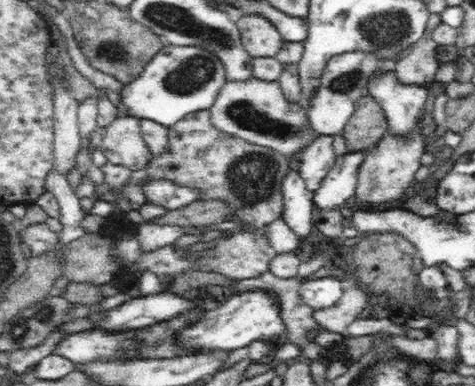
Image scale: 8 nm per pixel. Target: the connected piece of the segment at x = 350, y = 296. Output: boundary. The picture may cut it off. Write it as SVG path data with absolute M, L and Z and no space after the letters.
M345 287L337 304L330 309L313 311L312 317L326 331L346 334L347 327L369 306L369 300L369 295L359 287Z

